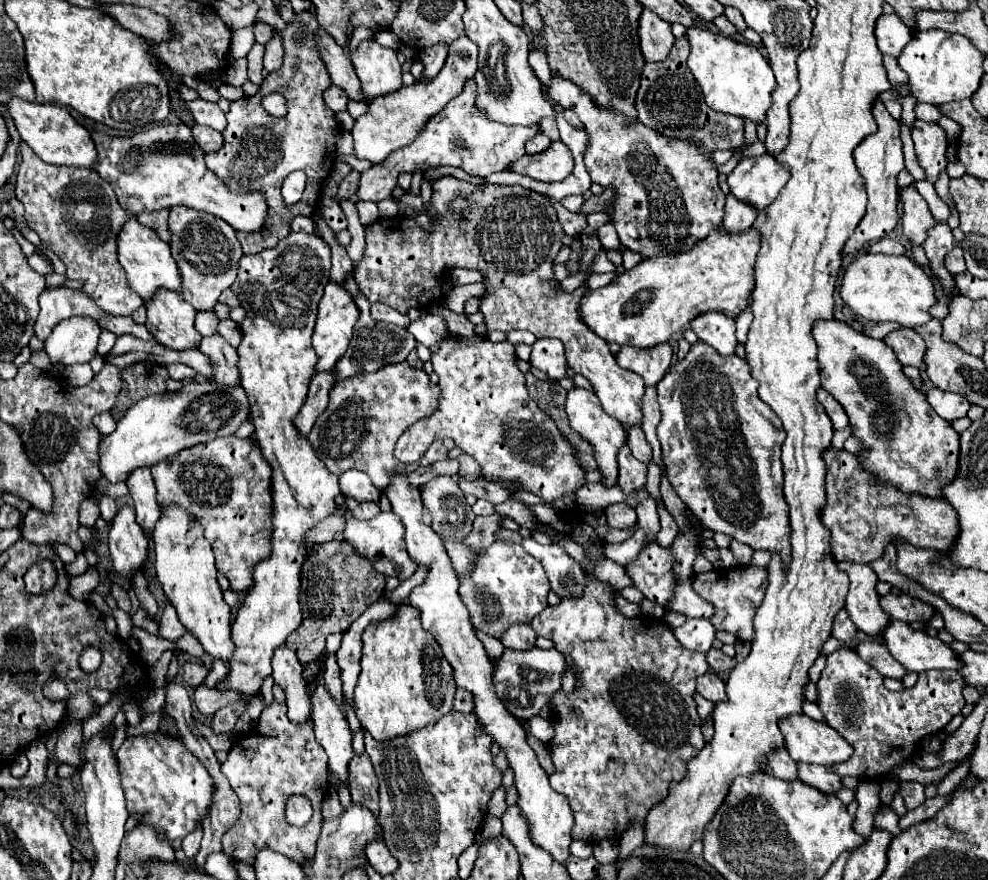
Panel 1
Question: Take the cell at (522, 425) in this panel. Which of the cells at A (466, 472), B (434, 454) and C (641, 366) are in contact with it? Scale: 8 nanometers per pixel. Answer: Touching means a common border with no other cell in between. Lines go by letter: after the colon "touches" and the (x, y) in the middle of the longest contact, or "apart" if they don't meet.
A: touches (475, 460)
B: touches (424, 453)
C: apart

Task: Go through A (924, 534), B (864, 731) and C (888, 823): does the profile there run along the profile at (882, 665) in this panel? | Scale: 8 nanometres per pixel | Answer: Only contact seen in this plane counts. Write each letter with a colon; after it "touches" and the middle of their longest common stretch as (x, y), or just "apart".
A: apart
B: touches (870, 665)
C: apart

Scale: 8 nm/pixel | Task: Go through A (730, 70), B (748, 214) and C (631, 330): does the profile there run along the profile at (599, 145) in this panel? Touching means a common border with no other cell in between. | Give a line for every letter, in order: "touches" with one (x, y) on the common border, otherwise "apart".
A: apart
B: touches (724, 211)
C: touches (682, 252)

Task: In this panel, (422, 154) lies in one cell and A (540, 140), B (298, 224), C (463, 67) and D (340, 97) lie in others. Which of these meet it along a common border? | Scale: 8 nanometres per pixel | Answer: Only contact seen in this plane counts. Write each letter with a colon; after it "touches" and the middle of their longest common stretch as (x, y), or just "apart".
A: touches (528, 140)
B: apart
C: touches (425, 123)
D: apart

